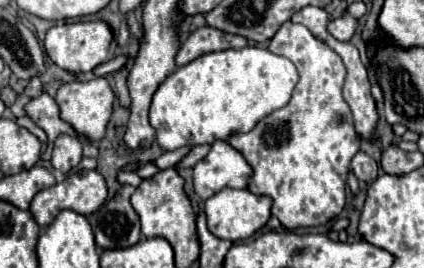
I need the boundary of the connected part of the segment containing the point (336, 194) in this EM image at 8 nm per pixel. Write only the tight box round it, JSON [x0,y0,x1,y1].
[229,22,361,230]

